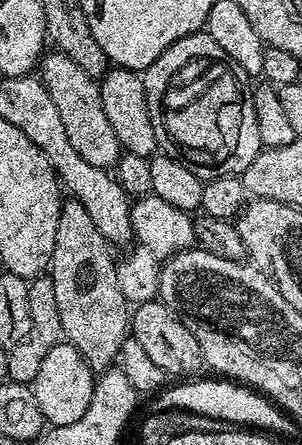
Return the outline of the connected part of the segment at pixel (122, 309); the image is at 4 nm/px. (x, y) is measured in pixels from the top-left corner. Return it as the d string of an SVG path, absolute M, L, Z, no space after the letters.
M64 199L57 218L57 242L53 242L49 275L57 293L66 343L77 349L96 374L106 372L120 359L123 340L129 336L129 305L117 283L117 256L111 251L112 245L93 226L81 202Z

